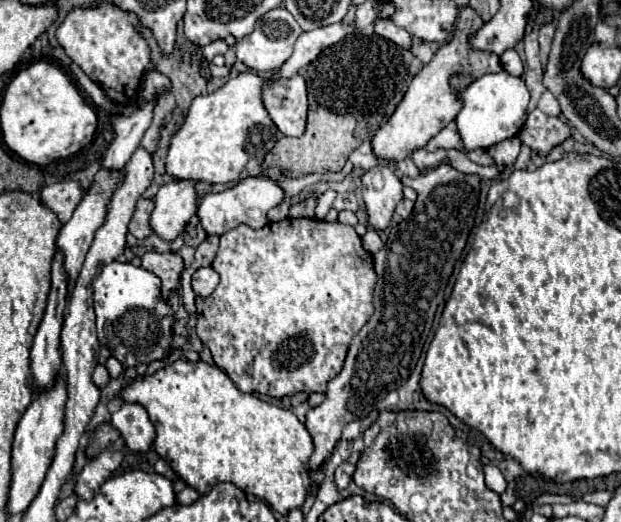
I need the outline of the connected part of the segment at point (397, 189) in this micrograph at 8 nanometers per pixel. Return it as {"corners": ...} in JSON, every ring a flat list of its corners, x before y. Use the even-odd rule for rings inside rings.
{"corners":[[375,165,363,173,363,199,367,205,369,223,383,231,391,223,397,203,403,199,403,183,389,165]]}

